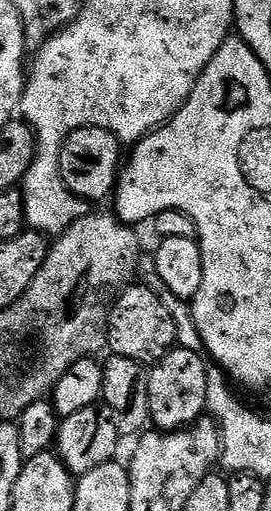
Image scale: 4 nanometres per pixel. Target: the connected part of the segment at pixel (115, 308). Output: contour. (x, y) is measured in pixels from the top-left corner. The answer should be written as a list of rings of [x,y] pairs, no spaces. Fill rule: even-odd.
[[[129,285],[119,294],[107,316],[107,347],[112,356],[140,365],[154,365],[174,351],[177,328],[157,294],[144,285]]]

